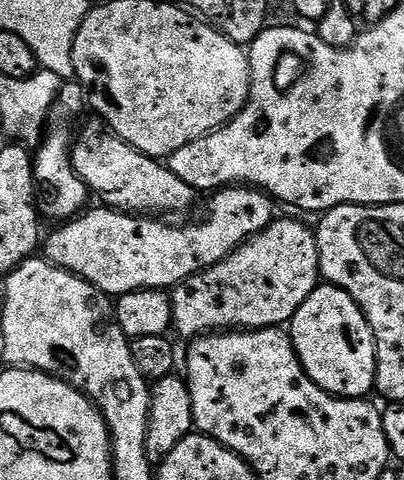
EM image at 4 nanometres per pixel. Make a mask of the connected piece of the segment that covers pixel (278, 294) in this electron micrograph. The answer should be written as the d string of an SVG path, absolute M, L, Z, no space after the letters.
M278 217L226 259L187 277L171 290L172 329L180 337L195 339L228 330L279 328L291 322L320 280L320 256L313 228Z

